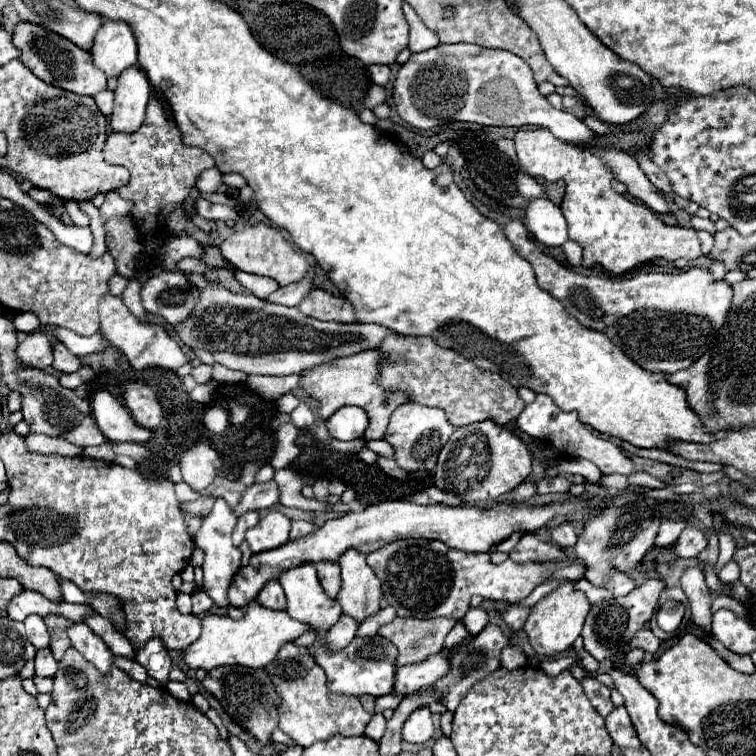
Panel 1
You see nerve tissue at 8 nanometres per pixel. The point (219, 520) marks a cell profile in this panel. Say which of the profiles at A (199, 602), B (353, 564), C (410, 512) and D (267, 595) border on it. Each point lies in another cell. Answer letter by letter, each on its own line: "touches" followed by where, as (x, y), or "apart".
A: touches (208, 594)
B: apart
C: touches (230, 583)
D: apart

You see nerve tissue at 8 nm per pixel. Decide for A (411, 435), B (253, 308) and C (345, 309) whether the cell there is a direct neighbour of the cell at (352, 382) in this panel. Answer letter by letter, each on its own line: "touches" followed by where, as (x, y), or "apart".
A: touches (390, 417)
B: touches (339, 358)
C: apart

